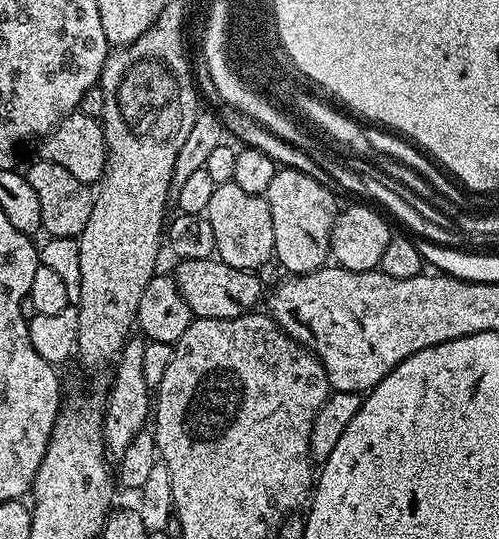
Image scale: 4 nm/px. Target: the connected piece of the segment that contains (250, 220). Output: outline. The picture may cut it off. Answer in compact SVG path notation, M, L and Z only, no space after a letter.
M231 181L216 184L205 218L209 223L214 252L225 264L244 271L257 271L269 259L272 260L274 225L270 205L264 196L247 194Z

